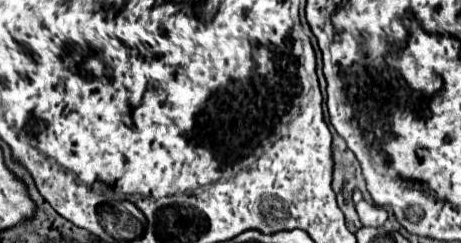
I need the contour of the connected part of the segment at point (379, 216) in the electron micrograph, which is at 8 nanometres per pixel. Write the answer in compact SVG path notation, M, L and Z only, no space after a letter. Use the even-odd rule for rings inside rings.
M366 199L356 203L356 211L358 211L362 223L370 225L370 227L380 227L388 219L388 211L384 207L378 207L378 205L374 205L374 203L366 201Z

